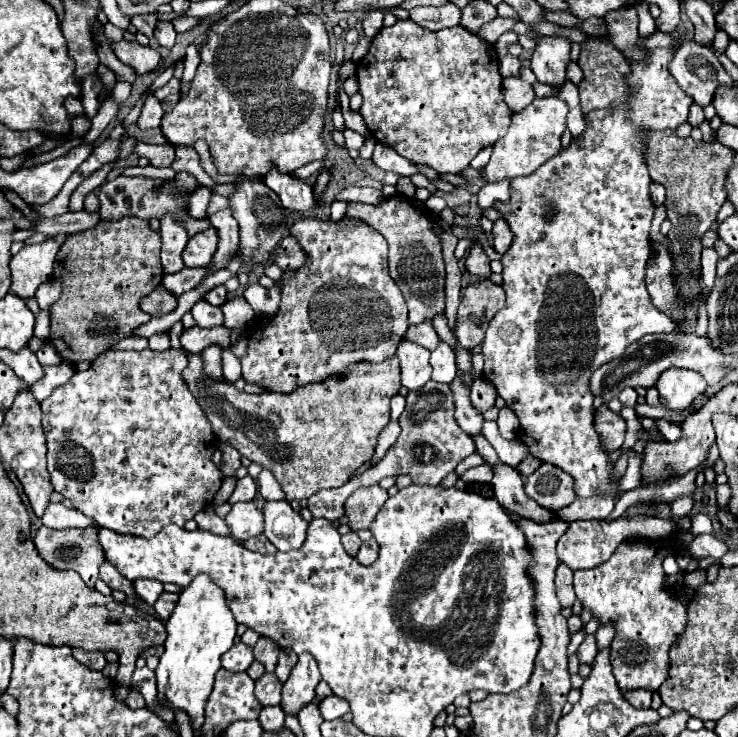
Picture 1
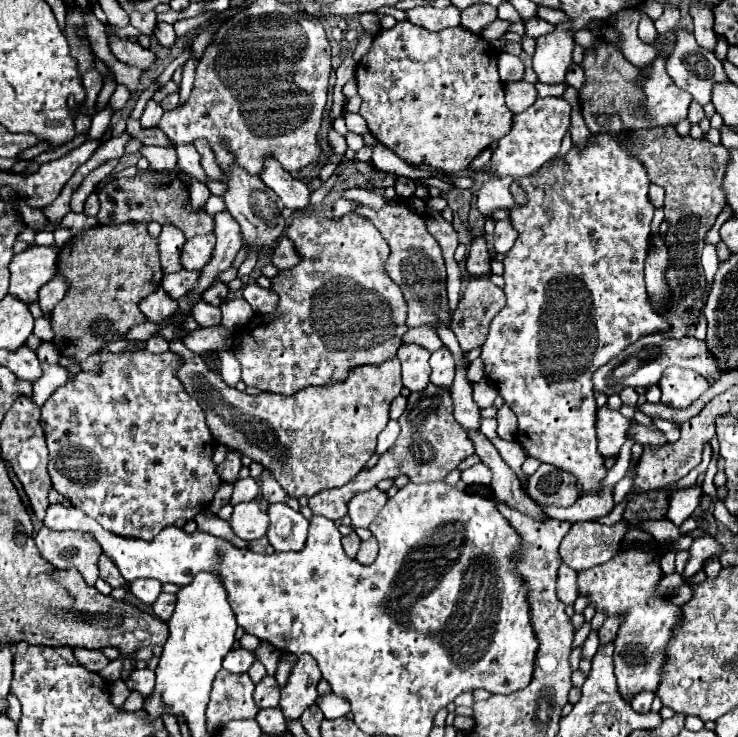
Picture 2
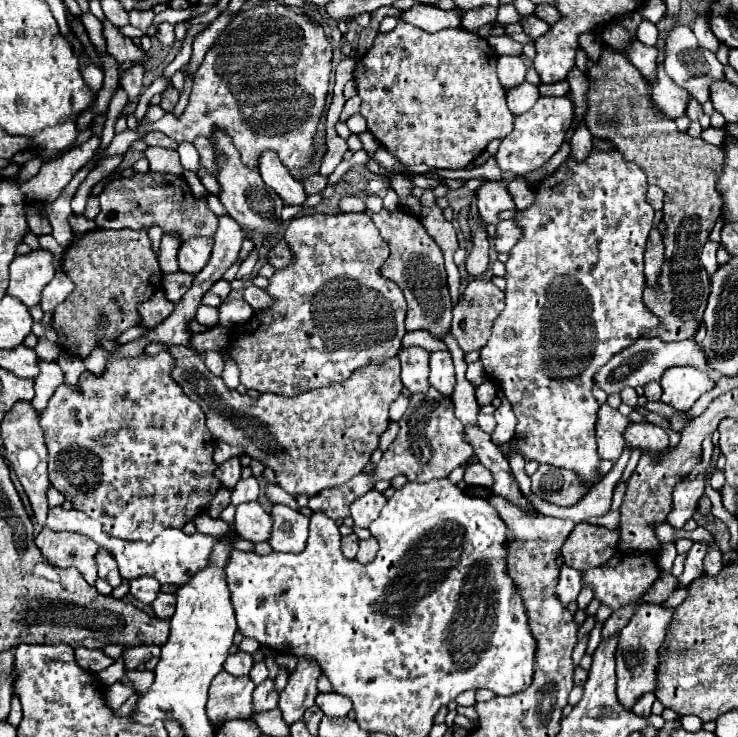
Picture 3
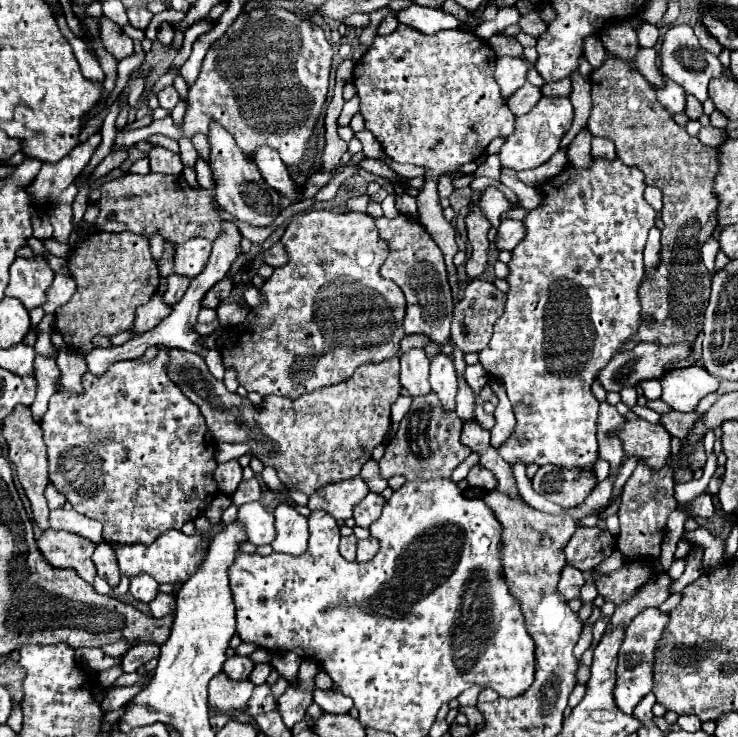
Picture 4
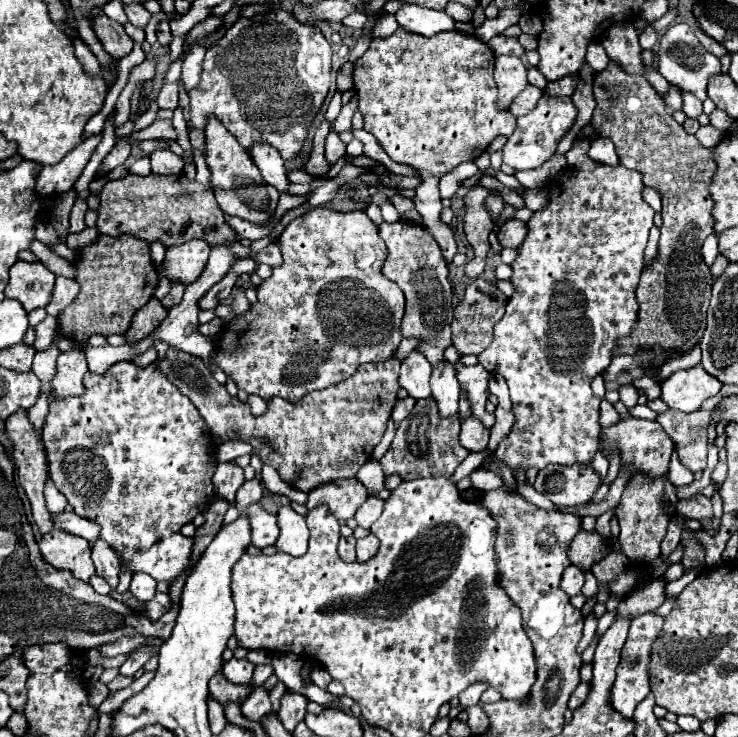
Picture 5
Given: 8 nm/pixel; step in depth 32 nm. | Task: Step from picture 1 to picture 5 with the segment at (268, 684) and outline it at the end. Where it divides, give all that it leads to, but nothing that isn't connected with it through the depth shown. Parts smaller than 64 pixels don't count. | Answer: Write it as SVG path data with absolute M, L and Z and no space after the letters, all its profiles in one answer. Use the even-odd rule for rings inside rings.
M258 686L252 692L252 696L242 704L242 716L248 720L260 720L268 712L270 712L270 692Z

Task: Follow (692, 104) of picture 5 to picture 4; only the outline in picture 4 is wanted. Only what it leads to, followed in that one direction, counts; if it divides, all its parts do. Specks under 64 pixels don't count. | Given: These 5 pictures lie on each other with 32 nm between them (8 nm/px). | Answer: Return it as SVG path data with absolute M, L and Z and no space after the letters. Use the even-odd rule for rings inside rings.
M686 94L686 106L684 106L684 112L690 120L698 120L702 116L702 104L694 98L694 96L688 96Z

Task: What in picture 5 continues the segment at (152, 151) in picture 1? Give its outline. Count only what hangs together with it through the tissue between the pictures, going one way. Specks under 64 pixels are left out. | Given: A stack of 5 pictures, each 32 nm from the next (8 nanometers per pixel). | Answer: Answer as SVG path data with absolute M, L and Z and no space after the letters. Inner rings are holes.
M156 150L150 154L150 160L154 174L180 174L184 168L184 160L170 150Z

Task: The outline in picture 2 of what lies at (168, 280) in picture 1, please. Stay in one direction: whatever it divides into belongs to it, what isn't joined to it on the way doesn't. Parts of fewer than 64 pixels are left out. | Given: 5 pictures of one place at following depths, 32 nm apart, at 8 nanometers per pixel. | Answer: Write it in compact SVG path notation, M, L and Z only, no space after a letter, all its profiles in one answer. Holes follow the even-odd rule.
M180 270L176 274L168 274L162 280L162 288L166 290L166 294L174 300L180 300L184 296L184 292L188 292L192 288L192 284L196 282L196 278L200 276L200 272L188 272L188 270Z

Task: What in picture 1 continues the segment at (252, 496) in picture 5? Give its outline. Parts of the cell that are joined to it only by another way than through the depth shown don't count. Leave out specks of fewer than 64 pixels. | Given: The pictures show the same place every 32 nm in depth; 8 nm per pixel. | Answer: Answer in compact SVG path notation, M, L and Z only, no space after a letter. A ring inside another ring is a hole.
M246 476L246 478L240 478L236 480L236 488L234 488L234 494L230 496L230 504L236 504L236 502L246 502L246 500L252 500L258 492L258 486L254 482L254 478Z

